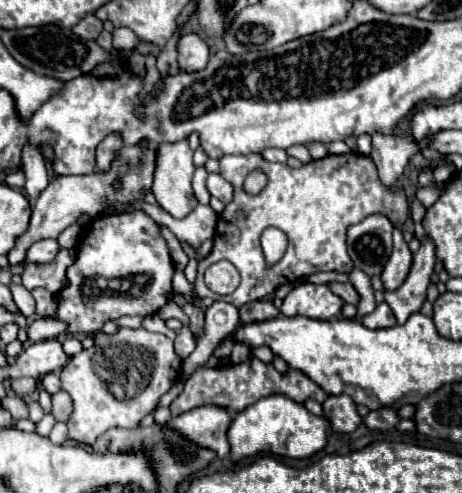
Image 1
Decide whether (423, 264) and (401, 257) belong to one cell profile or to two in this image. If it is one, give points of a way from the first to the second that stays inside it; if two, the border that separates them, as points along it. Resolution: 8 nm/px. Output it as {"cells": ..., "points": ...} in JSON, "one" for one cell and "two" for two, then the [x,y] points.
{"cells":"two","points":[[380,277],[386,290],[396,290],[396,288],[399,288],[406,281],[406,278],[410,273],[410,268],[412,267],[413,262],[413,253]]}

